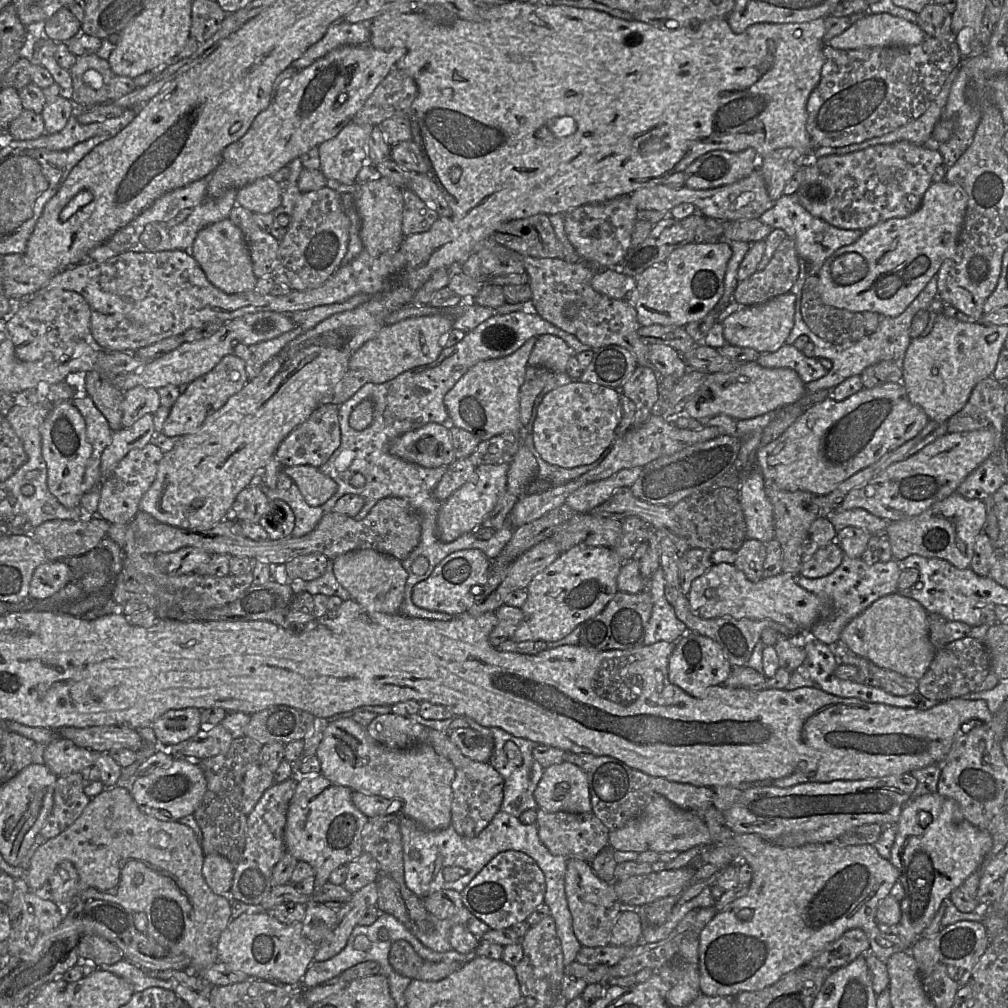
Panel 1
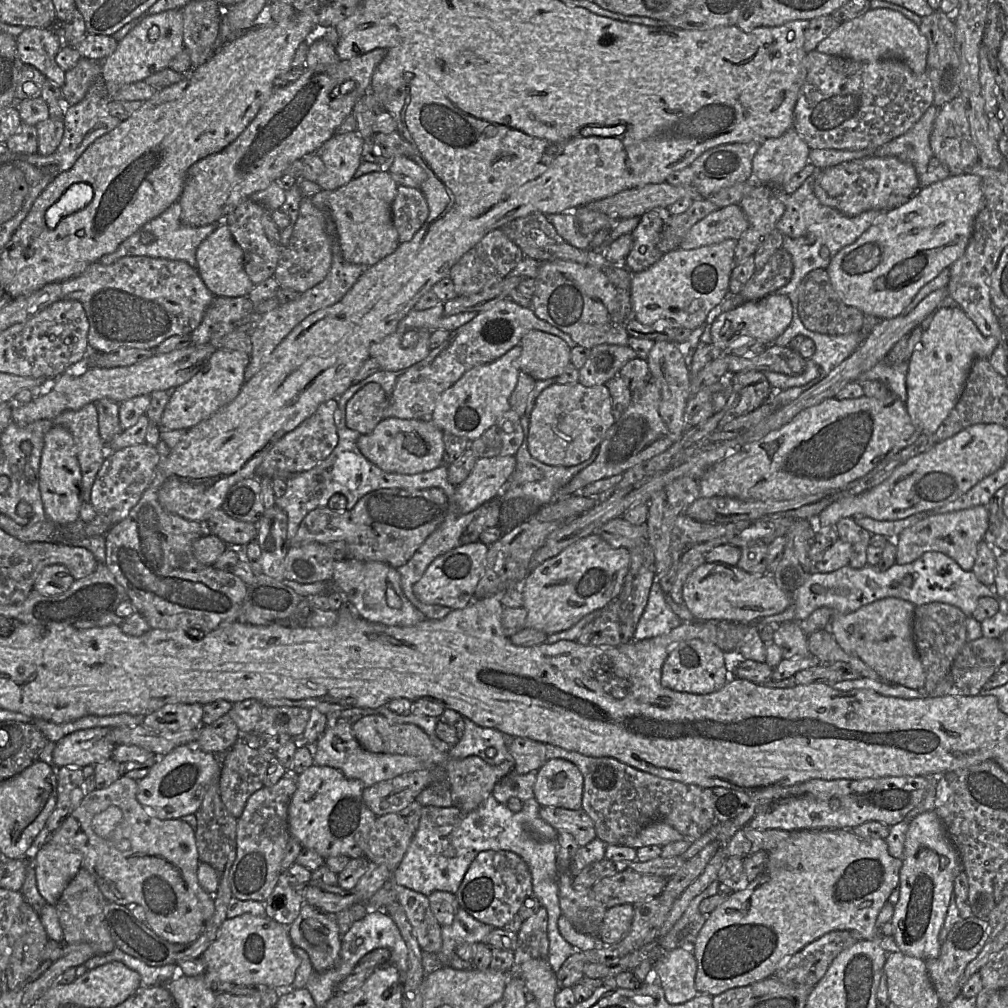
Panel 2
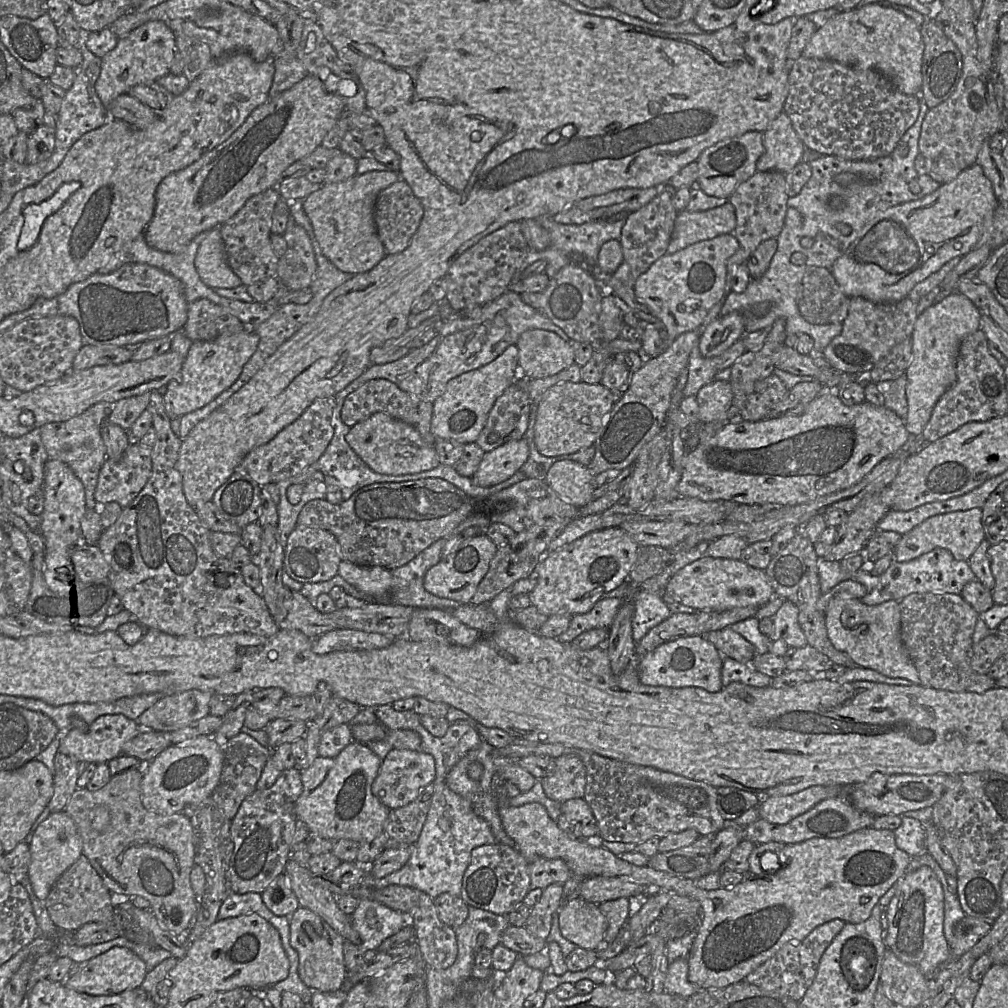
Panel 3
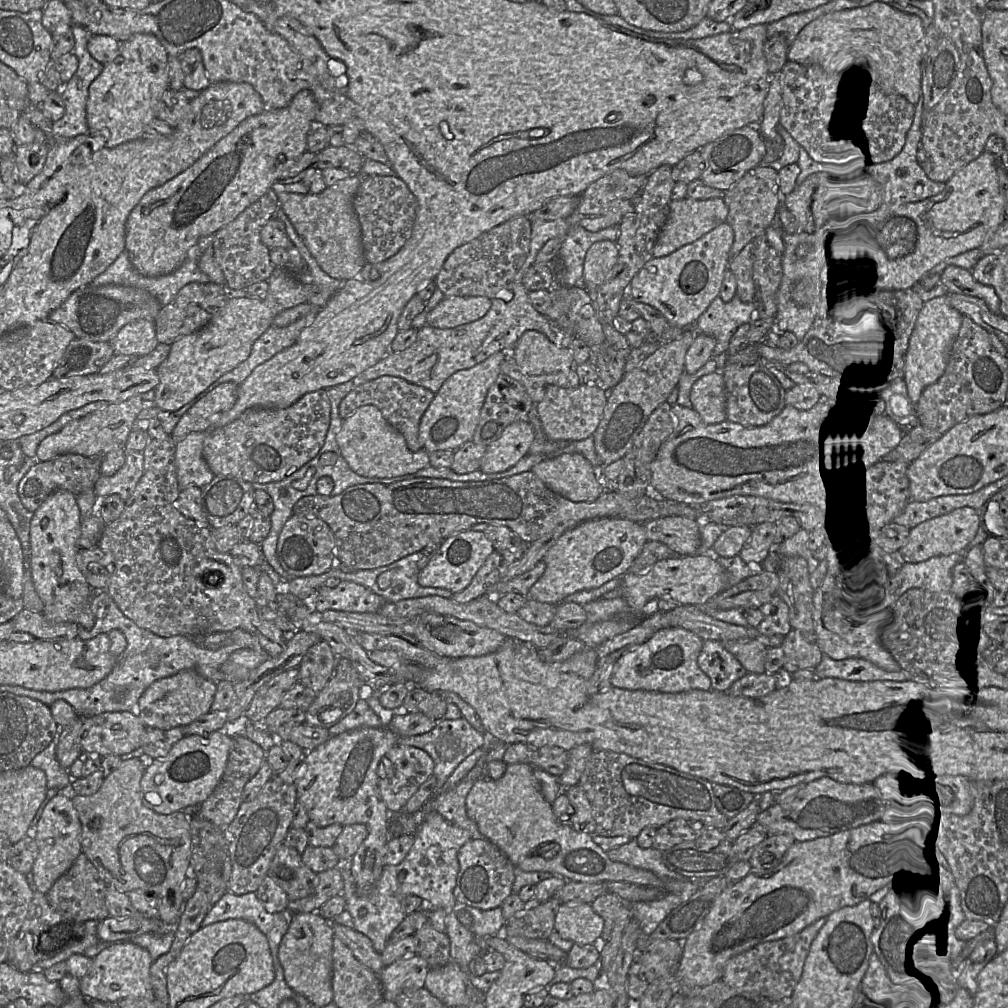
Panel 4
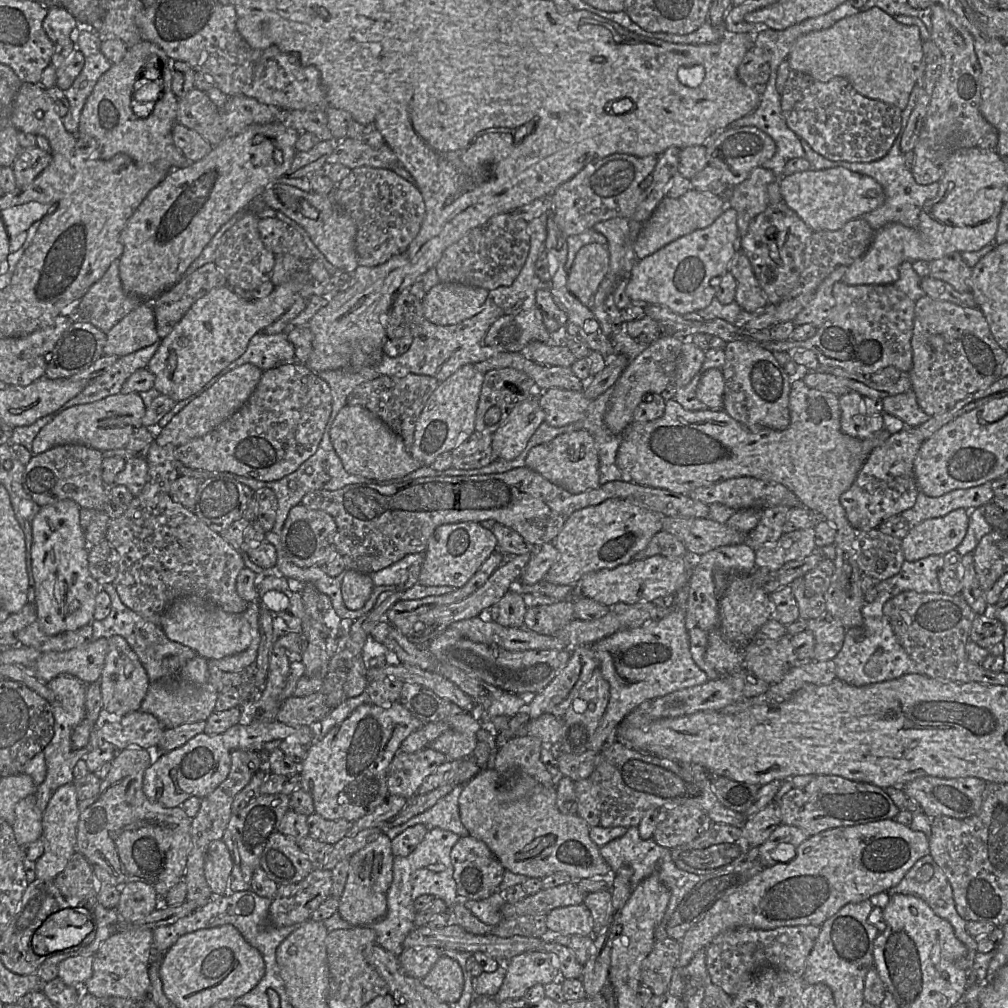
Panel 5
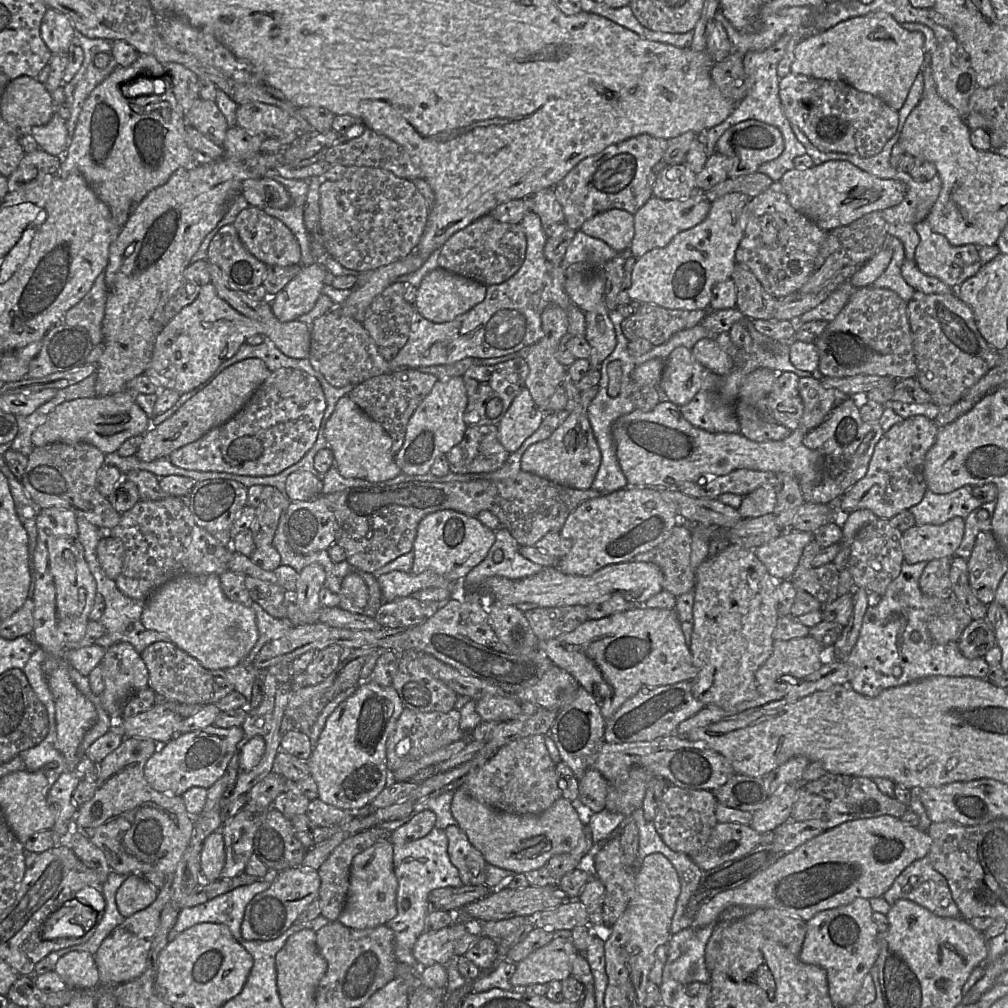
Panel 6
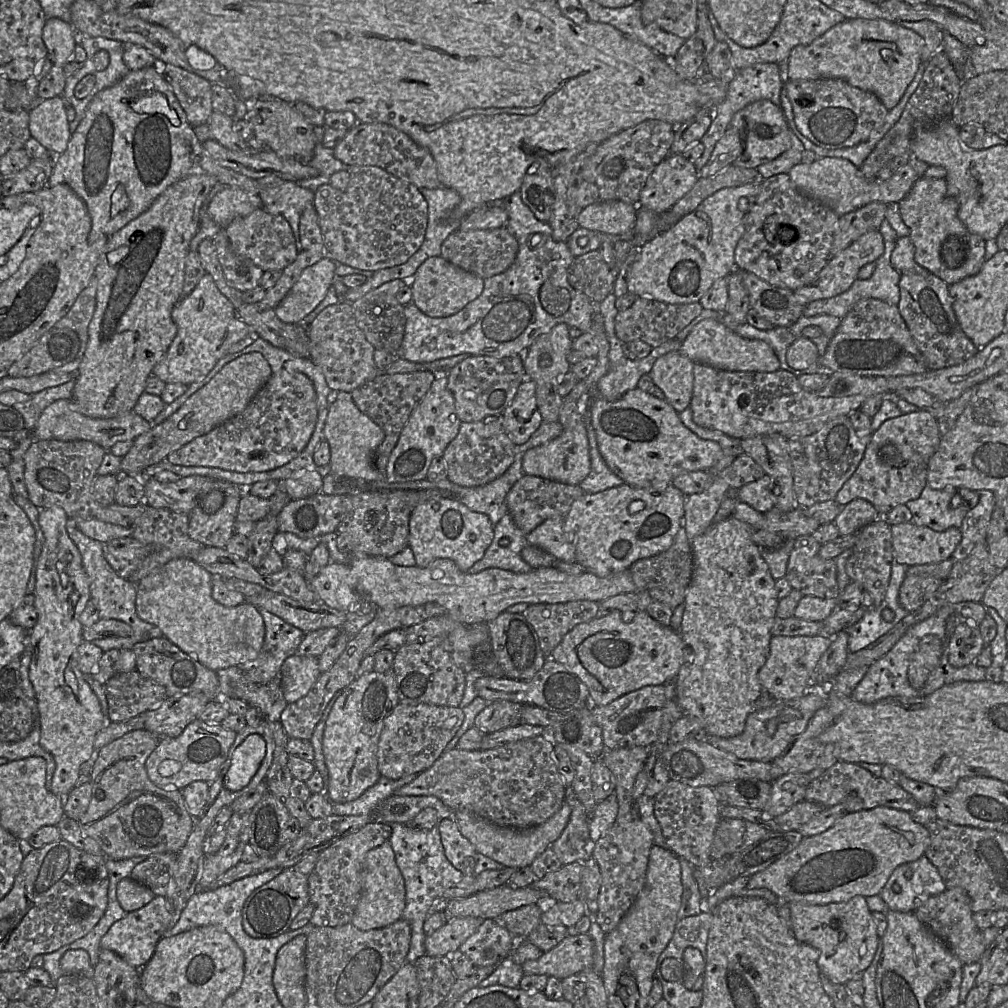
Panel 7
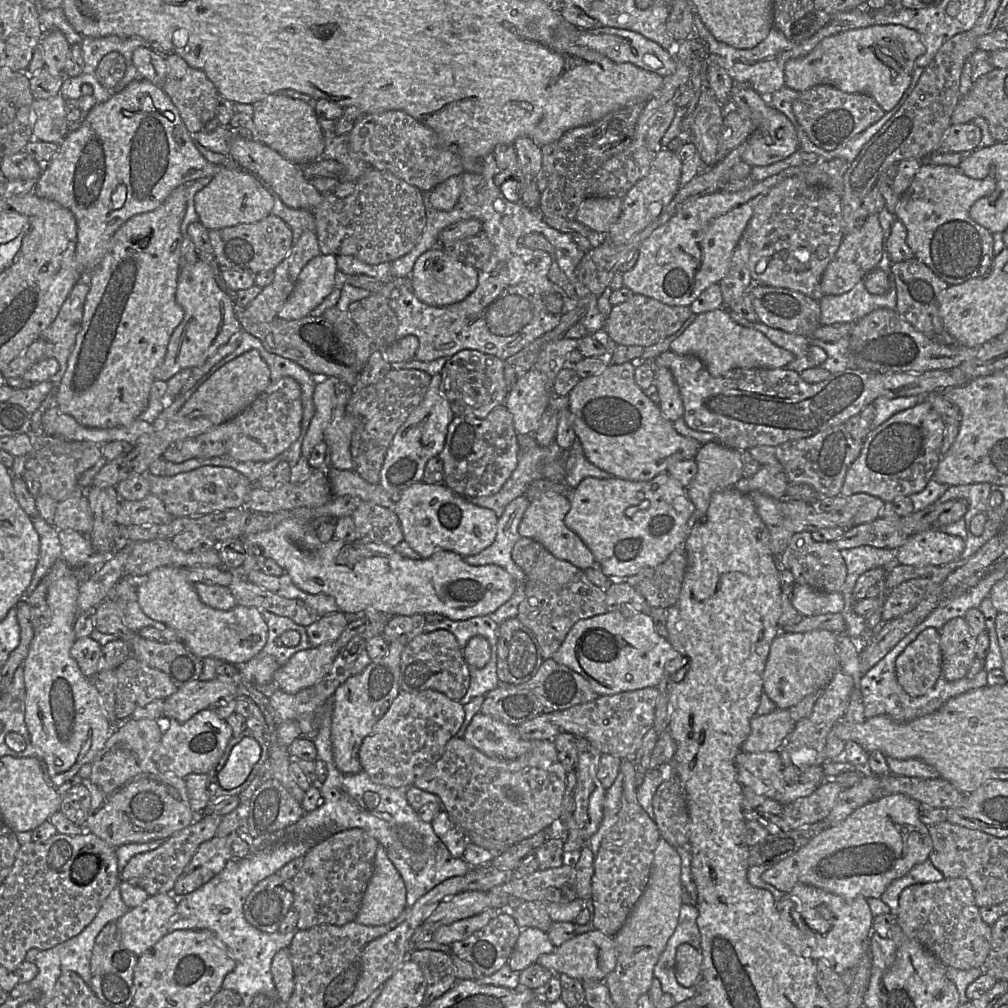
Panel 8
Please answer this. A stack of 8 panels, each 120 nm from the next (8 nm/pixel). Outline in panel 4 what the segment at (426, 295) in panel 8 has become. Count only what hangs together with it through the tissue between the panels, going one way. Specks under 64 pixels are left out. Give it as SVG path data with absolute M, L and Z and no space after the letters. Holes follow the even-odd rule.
M445 296L427 314L427 324L441 329L454 328L482 318L491 307L485 296Z

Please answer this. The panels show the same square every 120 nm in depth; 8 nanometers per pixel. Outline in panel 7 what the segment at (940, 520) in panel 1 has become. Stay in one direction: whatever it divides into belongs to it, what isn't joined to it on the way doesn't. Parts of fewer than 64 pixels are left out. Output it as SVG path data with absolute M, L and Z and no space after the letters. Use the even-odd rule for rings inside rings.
M913 522L891 525L891 532L894 559L908 566L947 560L962 540L959 528L938 532Z

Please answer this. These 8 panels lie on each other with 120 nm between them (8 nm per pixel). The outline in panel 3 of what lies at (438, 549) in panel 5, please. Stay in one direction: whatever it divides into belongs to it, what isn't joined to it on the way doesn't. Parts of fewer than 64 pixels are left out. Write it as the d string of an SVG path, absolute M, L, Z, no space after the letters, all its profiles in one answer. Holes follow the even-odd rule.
M483 534L465 539L425 573L423 588L436 597L453 600L458 605L470 604L496 550L494 543Z

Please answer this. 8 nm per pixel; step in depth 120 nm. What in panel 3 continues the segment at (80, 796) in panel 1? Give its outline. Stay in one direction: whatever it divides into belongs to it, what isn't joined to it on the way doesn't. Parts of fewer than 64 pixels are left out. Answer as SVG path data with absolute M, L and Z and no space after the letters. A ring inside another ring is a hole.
M58 751L54 758L55 774L54 774L54 792L48 805L39 815L36 823L33 824L29 834L24 841L31 842L33 831L44 821L51 813L64 811L70 797L78 788L77 780L78 762L71 759L66 754Z

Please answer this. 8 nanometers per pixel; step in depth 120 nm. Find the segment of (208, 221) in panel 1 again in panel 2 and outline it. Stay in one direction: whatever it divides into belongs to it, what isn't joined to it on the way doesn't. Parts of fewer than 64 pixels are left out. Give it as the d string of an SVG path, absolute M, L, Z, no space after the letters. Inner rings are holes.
M177 201L162 214L150 220L132 236L123 241L113 253L104 255L99 260L99 263L110 265L126 256L149 256L152 258L184 261L196 269L197 248L202 241L217 229L218 225L219 223L212 223L205 226L194 227L184 224L181 220L181 207Z

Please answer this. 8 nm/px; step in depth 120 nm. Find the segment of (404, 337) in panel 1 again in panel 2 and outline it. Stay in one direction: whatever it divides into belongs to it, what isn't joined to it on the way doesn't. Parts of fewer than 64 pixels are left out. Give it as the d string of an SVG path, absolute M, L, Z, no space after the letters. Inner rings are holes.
M409 329L409 330L419 330L419 338L417 343L413 347L404 348L401 344L402 336L404 333L401 331L395 331L389 334L380 342L372 343L369 349L369 354L371 358L377 360L380 365L380 370L386 371L398 371L412 366L426 358L431 351L430 348L430 335L432 332L426 329Z

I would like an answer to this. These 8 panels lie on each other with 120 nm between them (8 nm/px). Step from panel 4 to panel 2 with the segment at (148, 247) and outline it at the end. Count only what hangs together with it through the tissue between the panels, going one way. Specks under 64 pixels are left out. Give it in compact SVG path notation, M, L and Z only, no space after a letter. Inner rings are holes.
M377 48L350 60L340 60L336 64L318 64L306 68L295 81L276 87L256 117L236 140L222 151L199 160L189 168L183 191L178 199L182 222L200 227L224 221L226 216L252 194L278 181L294 161L317 152L336 134L342 122L352 113L355 104L370 91L372 75L386 54L386 49ZM347 81L353 81L354 88L350 92L341 93L340 86Z

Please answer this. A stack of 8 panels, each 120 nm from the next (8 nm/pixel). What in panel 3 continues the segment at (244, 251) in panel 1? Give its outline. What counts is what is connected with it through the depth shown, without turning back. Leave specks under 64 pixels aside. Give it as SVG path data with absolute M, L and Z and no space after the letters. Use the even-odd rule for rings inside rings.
M220 227L204 236L195 257L195 267L201 280L212 289L233 289L242 285L226 260Z

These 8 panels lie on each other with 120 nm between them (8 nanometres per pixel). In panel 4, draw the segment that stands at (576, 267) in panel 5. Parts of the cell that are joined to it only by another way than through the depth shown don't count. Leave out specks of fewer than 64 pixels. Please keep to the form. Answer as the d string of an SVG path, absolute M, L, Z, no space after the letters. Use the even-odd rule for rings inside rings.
M602 240L593 243L587 250L583 277L585 289L594 294L607 279L618 260L619 249L613 241Z

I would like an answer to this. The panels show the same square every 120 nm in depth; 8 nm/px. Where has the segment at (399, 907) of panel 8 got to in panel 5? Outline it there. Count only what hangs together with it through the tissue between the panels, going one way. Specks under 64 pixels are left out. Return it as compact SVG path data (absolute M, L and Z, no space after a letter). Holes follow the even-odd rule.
M381 833L374 841L356 852L350 859L348 877L339 898L338 913L352 926L371 925L387 913L387 892L393 880L391 840Z

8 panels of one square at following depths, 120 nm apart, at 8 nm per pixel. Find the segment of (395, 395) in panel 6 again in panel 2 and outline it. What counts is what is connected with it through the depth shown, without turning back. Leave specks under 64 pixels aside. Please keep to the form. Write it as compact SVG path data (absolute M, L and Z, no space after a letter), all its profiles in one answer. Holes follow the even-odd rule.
M375 382L368 383L347 402L346 426L361 434L370 434L385 419L388 406L389 399L382 386Z

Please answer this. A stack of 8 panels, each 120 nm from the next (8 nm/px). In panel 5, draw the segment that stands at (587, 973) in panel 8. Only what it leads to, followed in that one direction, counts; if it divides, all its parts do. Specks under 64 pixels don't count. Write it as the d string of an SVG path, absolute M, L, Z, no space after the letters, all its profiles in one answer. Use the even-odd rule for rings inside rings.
M535 950L519 954L505 963L504 981L493 998L503 1002L523 998L531 987L560 979L560 962L555 954Z

